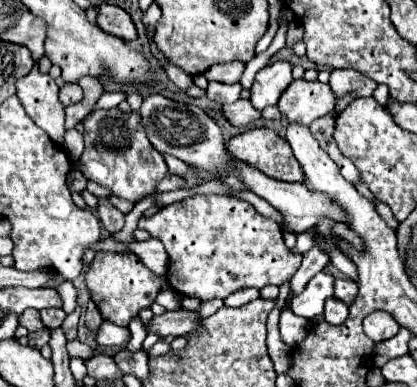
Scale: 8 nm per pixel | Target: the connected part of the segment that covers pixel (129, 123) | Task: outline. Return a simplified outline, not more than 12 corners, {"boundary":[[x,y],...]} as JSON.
{"boundary":[[117,106],[83,120],[75,168],[139,202],[167,174],[139,112]]}

